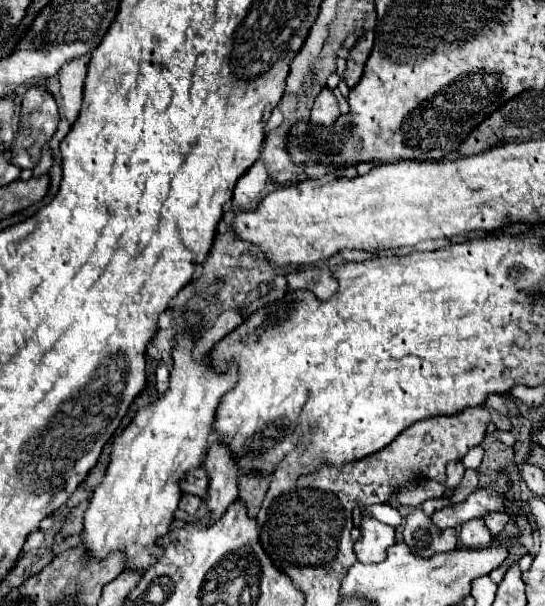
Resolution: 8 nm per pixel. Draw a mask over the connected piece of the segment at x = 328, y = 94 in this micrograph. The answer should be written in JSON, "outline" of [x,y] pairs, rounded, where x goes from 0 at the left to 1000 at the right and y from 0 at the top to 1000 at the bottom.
{"outline":[[[594,144],[591,153],[576,167],[569,203],[572,206],[591,206],[591,210],[609,210],[613,200],[620,196],[620,190],[624,190],[624,183],[620,183],[617,160],[602,144]]]}

